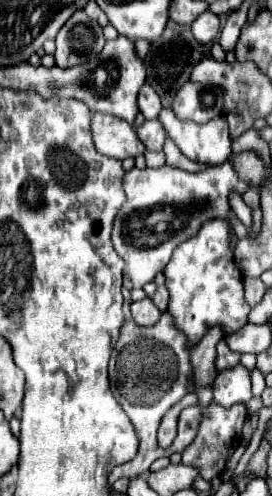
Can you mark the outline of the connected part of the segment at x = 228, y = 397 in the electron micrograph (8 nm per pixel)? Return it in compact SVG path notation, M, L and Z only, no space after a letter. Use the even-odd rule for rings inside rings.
M237 363L217 375L213 383L213 401L231 407L235 403L247 403L251 399L251 373Z

